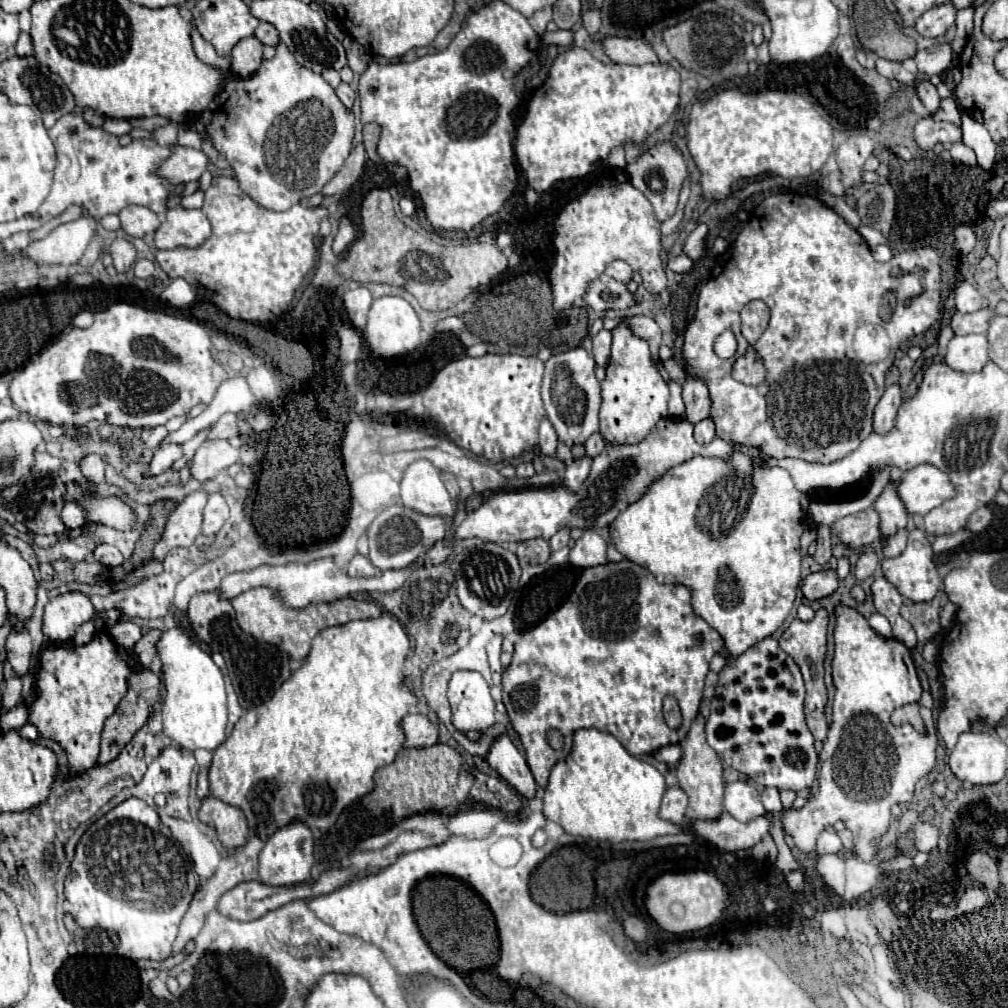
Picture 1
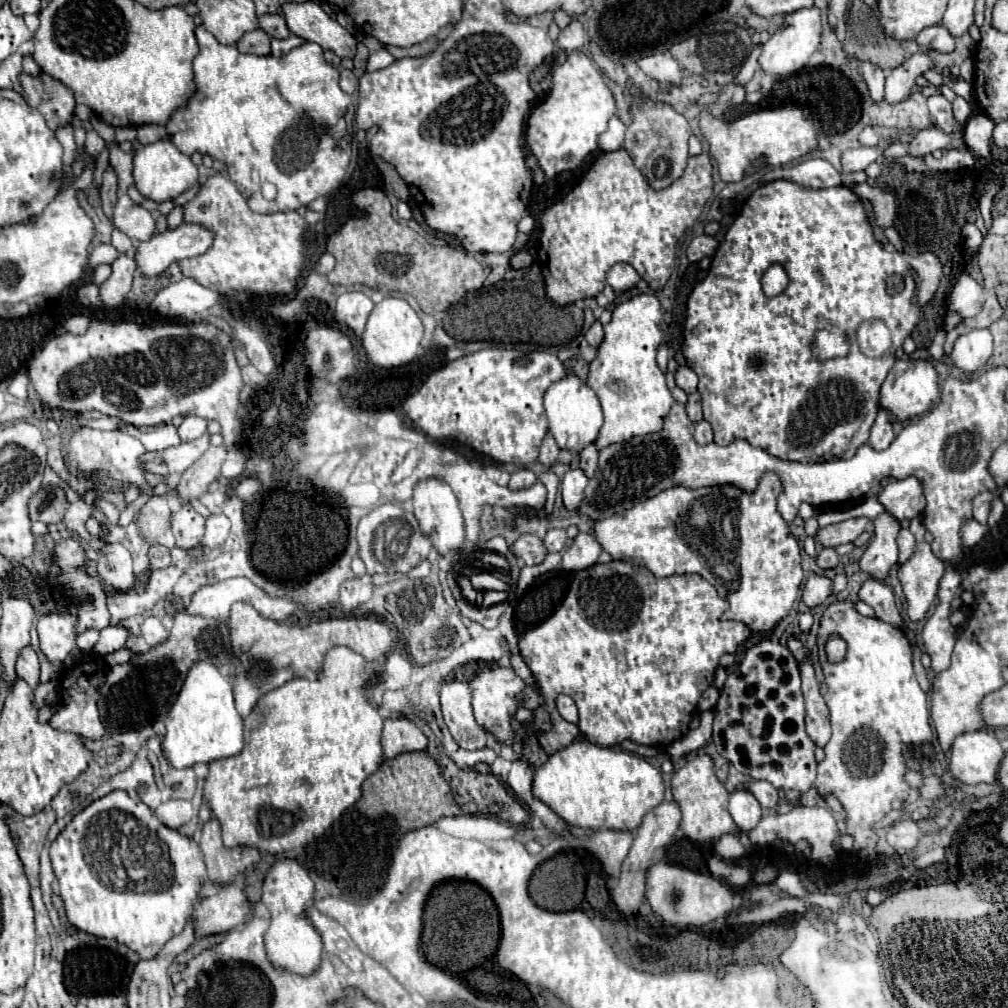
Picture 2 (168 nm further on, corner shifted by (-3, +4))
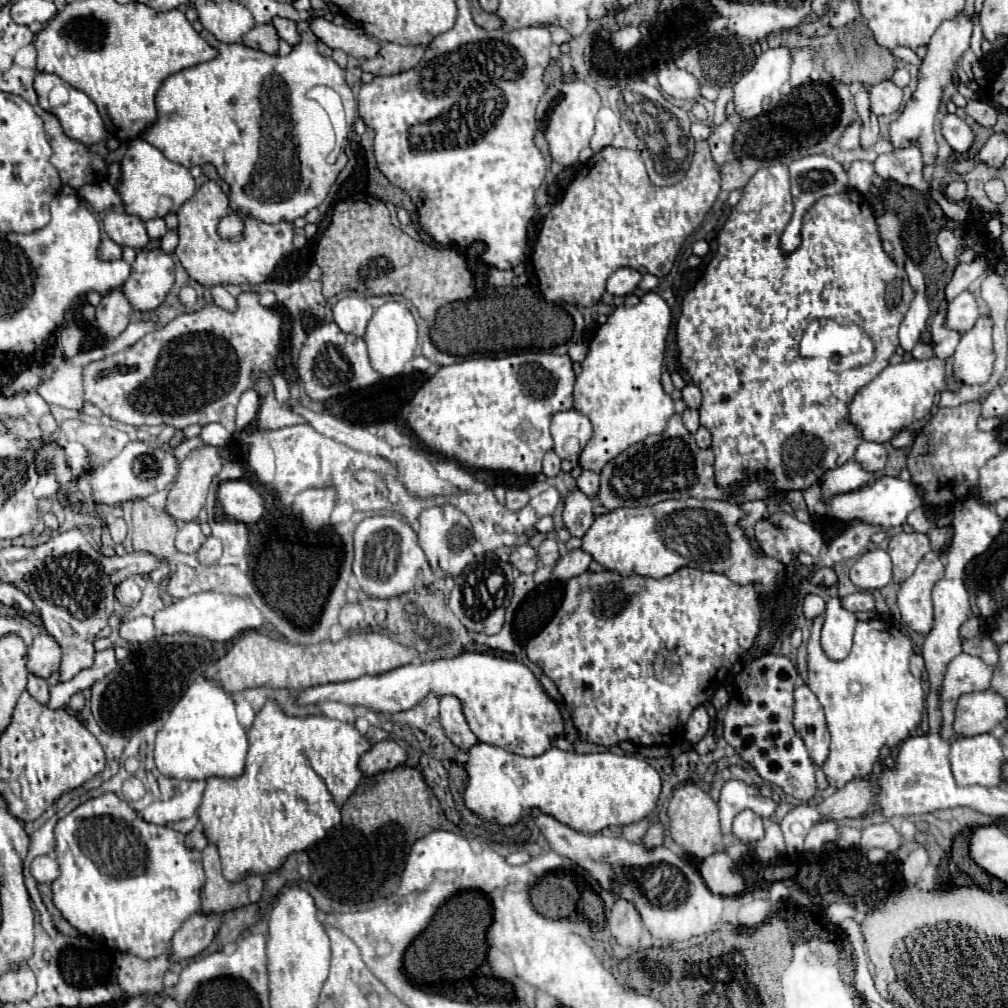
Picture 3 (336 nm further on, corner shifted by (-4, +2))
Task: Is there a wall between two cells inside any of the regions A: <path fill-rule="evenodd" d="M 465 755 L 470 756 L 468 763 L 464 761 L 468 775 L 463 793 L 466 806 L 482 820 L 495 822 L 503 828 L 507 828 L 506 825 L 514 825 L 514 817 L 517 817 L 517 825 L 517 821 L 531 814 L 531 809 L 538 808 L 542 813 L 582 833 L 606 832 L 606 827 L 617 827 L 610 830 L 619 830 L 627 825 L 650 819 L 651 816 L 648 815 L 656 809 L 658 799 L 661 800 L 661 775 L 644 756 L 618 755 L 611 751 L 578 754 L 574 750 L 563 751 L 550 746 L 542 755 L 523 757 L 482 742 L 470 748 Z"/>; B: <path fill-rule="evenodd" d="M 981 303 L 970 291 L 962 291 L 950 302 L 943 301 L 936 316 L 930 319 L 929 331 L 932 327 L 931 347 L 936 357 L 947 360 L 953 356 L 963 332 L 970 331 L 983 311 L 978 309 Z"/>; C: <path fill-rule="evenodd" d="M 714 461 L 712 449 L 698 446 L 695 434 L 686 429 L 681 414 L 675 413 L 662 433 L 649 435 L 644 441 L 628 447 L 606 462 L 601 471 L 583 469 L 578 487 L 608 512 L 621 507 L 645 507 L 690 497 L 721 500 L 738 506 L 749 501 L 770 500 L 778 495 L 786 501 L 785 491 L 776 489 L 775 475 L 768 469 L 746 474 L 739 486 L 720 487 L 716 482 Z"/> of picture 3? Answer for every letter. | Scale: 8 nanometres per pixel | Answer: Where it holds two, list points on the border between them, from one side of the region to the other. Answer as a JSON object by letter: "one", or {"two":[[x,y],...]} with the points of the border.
{"A":"one","B":{"two":[[947,304],[944,312],[945,324],[949,328],[962,332]]},"C":{"two":[[599,472],[599,483],[594,494],[595,499]]}}

